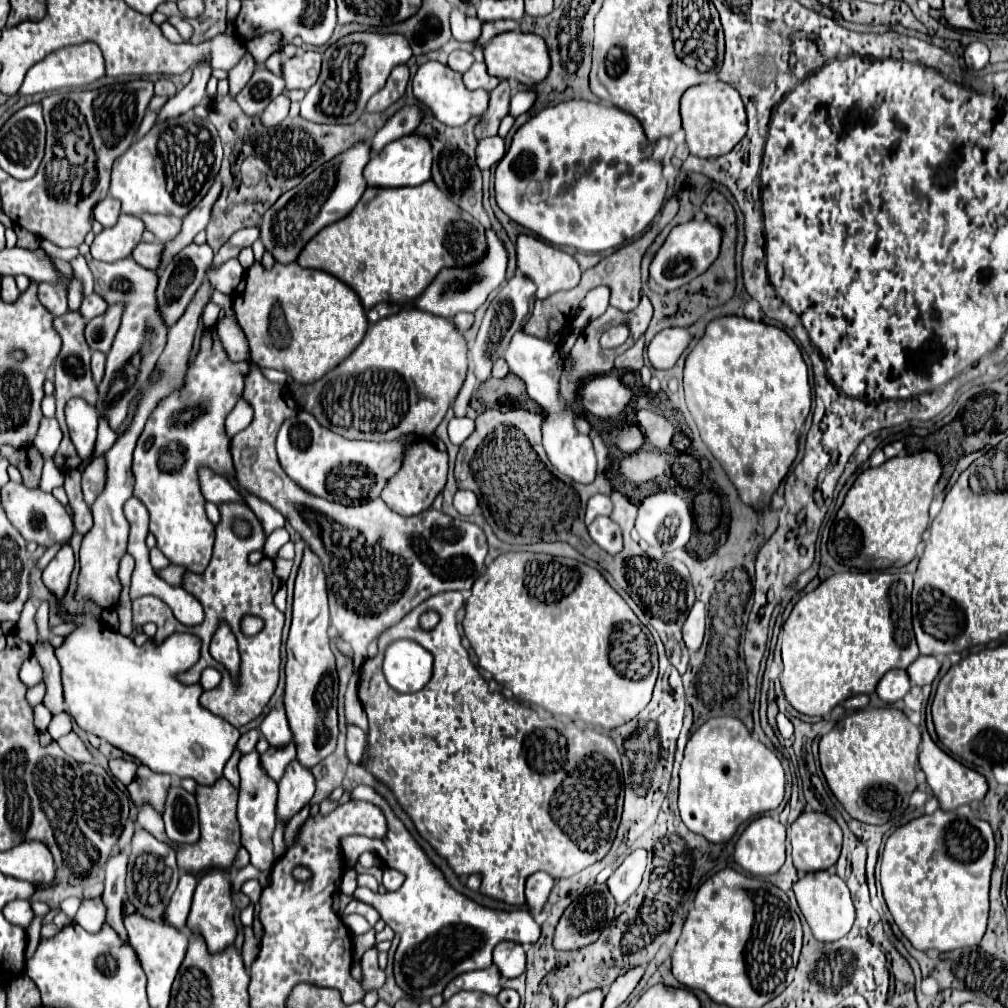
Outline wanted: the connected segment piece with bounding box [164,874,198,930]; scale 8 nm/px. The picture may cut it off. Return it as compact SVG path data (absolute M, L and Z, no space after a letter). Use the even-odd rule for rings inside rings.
M182 874L180 876L180 882L178 882L178 888L166 908L166 914L164 914L164 922L174 926L174 928L180 928L184 930L184 924L186 924L186 918L188 918L188 912L190 912L190 904L192 904L192 894L194 894L194 888L196 888L196 876L192 874Z

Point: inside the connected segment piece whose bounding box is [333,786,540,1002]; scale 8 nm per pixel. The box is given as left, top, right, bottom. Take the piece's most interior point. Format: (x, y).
(443, 934)

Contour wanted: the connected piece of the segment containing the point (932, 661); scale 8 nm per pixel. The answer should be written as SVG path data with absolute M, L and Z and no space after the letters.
M920 656L916 662L910 664L908 668L908 674L910 674L910 680L918 686L926 686L926 684L932 684L934 678L938 676L940 672L940 662L934 658L934 656Z

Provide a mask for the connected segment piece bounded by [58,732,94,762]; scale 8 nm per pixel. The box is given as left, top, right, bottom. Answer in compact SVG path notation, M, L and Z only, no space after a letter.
M70 732L70 734L64 736L64 738L60 738L60 740L58 740L58 746L60 746L68 756L72 756L72 758L78 760L78 762L92 762L92 760L94 760L92 754L88 752L88 748L84 746L84 742L82 742L74 732Z

